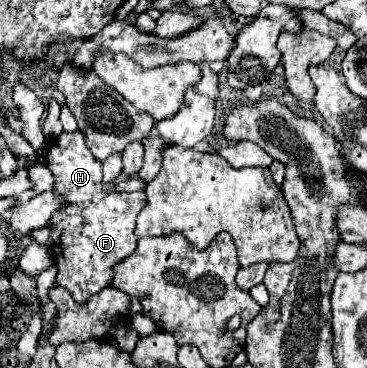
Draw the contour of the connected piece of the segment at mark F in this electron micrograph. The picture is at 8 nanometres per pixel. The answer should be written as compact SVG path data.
M109 193L97 203L89 203L89 207L69 213L63 221L51 225L49 251L59 267L57 285L65 287L77 303L83 303L91 295L109 287L113 279L113 267L135 251L135 219L145 205L145 193Z

